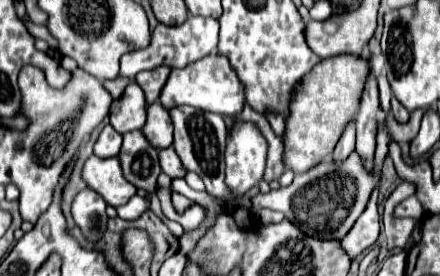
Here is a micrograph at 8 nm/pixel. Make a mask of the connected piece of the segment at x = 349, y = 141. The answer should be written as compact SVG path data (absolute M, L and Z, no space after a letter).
M351 121L347 125L347 129L343 131L343 137L337 141L335 151L333 151L333 159L345 159L347 153L351 153L355 149L355 123Z

